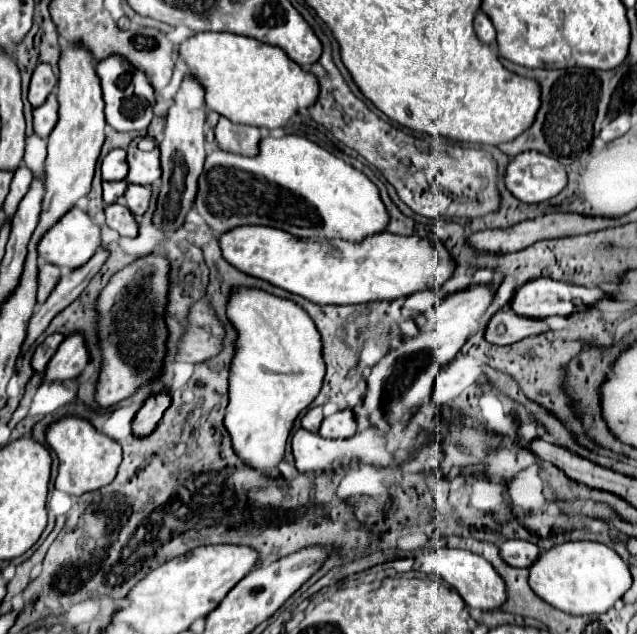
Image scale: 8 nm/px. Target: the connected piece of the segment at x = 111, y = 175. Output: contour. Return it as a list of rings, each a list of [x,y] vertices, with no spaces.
[[[113,149],[101,165],[103,181],[117,181],[127,177],[127,151],[125,149]]]

